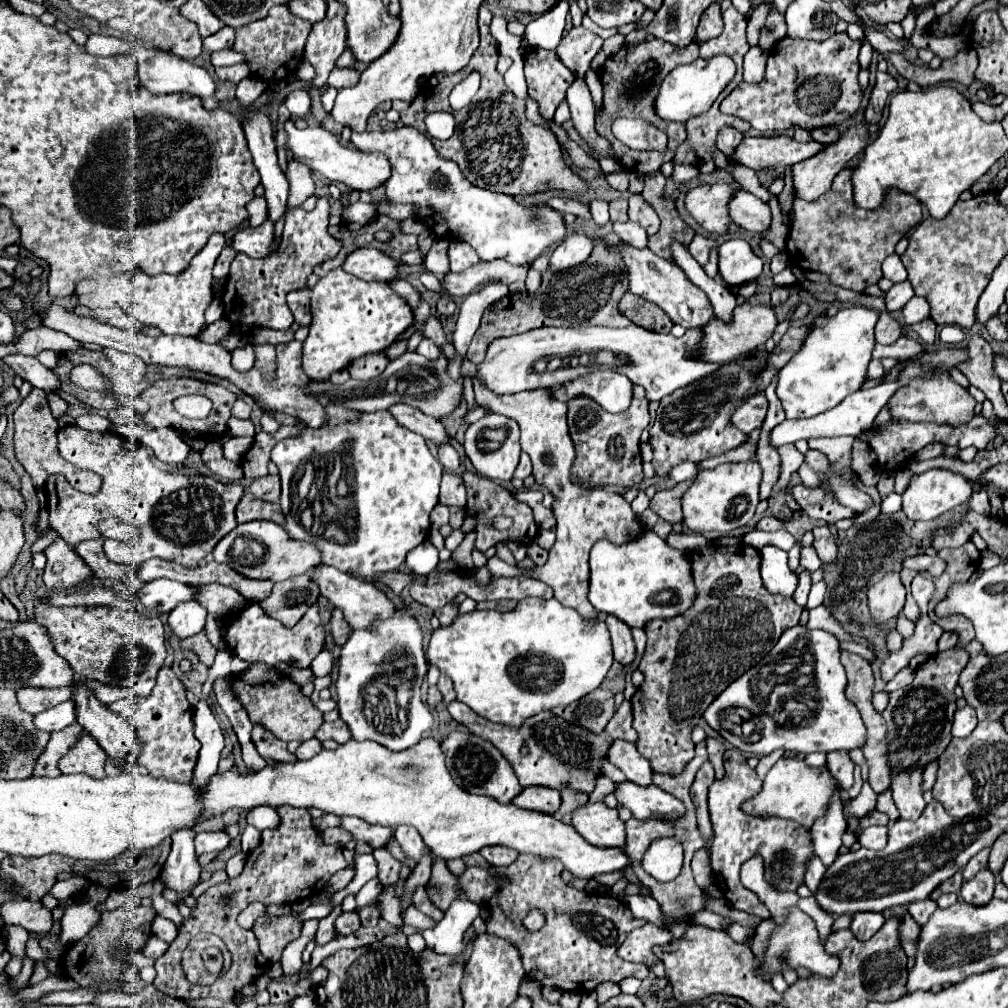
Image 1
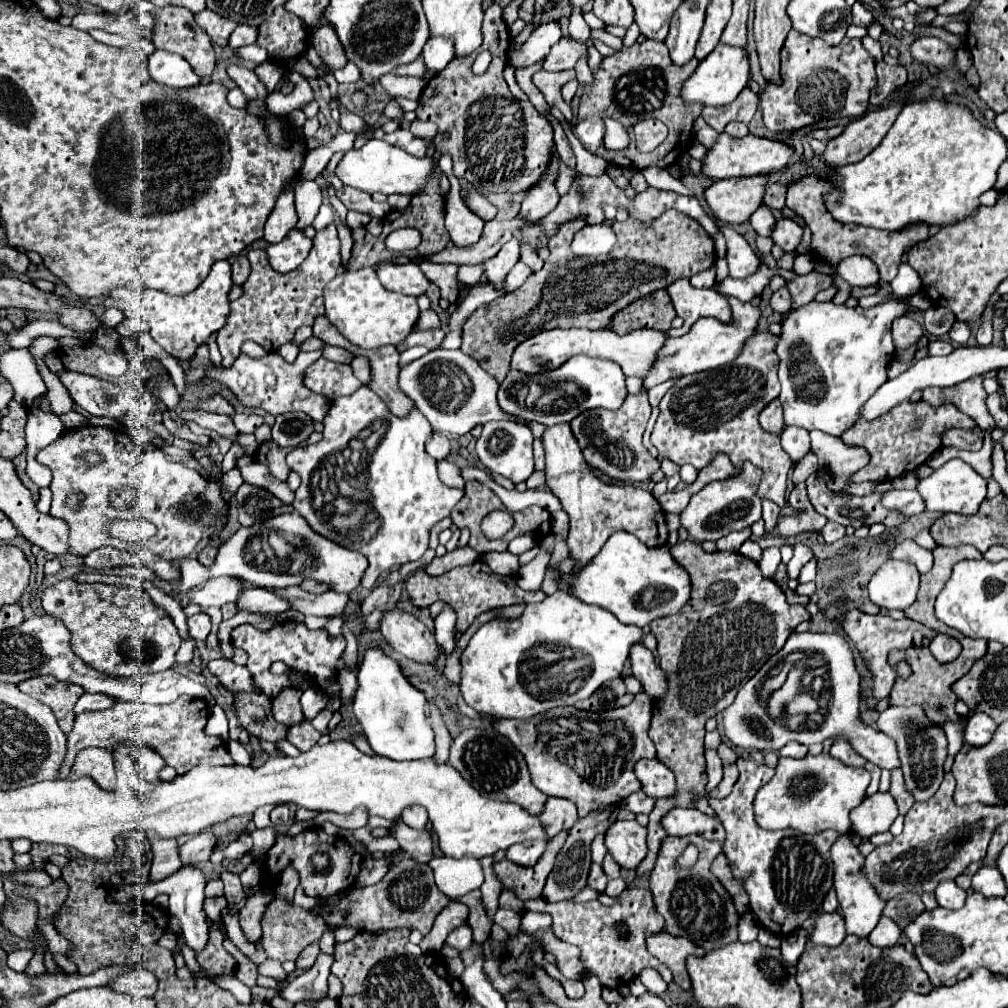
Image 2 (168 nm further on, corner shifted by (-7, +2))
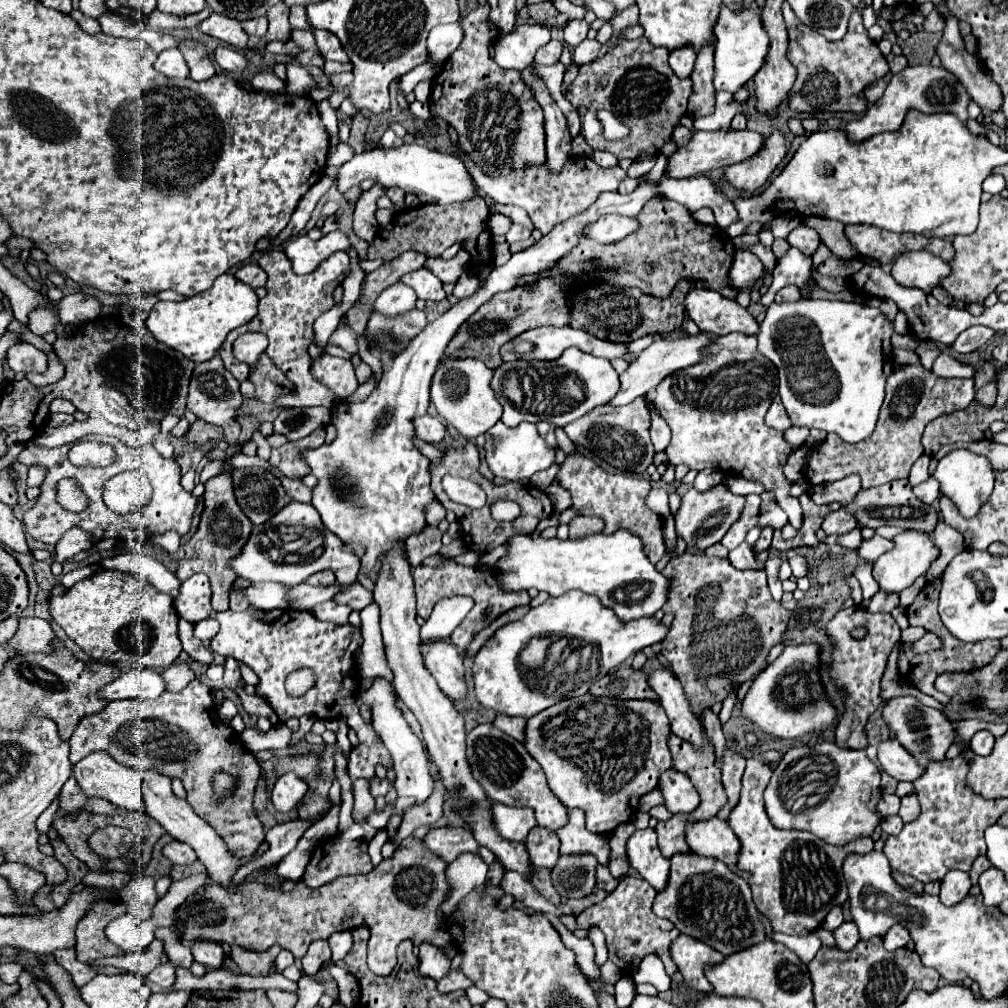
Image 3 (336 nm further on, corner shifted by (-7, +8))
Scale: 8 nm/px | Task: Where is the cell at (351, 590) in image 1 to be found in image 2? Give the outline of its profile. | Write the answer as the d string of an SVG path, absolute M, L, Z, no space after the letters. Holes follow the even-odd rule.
M395 608L383 616L379 630L399 654L419 664L433 666L437 662L439 646L435 642L435 636L413 614Z

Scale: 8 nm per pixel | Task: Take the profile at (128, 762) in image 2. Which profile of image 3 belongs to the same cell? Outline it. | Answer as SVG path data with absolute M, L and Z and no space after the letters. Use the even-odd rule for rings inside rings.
M145 770L145 772L141 772L141 776L143 776L141 794L143 794L143 802L145 802L145 812L151 818L155 818L167 830L167 834L171 838L175 838L179 842L187 842L197 852L197 858L205 864L207 874L211 876L213 882L217 882L221 886L231 886L231 878L237 872L239 862L237 862L235 856L231 856L227 852L227 846L223 844L221 836L205 820L201 820L183 798L177 798L173 794L169 776L163 776L155 770Z

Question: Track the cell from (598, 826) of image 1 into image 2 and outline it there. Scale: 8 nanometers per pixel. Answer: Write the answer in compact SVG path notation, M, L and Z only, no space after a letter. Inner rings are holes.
M635 820L613 822L607 830L605 844L621 868L637 870L647 856L647 828L639 826Z

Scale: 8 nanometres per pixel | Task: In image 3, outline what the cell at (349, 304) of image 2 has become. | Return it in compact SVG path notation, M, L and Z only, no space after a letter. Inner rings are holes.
M397 282L397 284L385 288L385 290L375 298L375 302L373 302L373 306L371 306L371 314L377 312L377 314L381 314L381 316L395 318L395 316L401 316L401 314L413 310L413 308L415 308L415 302L417 302L415 292L413 292L409 286Z

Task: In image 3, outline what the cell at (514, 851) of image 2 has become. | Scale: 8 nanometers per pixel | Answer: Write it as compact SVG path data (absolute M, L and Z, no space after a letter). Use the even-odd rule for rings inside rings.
M535 826L525 838L525 848L535 866L553 868L559 858L559 838L555 832L547 832L547 828Z

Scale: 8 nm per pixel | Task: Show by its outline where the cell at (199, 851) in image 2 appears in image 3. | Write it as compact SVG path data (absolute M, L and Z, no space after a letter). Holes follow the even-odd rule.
M171 840L163 846L163 854L167 858L171 858L173 864L191 864L197 856L195 856L195 850L189 846L189 844L183 844L179 840Z

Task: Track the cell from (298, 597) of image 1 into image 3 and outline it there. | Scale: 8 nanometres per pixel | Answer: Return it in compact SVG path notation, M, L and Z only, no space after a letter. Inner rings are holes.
M323 570L317 572L313 576L307 578L307 584L315 584L315 586L327 586L327 584L335 584L335 574L331 570Z

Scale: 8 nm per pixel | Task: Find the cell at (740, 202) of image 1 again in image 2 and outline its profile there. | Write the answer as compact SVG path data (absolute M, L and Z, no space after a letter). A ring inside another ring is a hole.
M785 218L781 222L777 222L771 238L777 246L781 246L785 252L795 252L799 242L801 242L801 236L803 236L803 228L799 224L795 224L793 220Z

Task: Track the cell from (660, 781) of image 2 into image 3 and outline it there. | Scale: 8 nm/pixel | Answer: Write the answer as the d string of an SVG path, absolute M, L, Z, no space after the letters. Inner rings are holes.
M669 768L667 772L661 772L657 788L665 800L665 808L673 814L691 812L699 804L699 794L693 788L691 780L683 772L677 772L673 768Z

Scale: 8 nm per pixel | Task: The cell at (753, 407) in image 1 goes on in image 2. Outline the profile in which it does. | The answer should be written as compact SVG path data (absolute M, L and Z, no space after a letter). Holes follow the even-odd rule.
M773 400L773 402L761 412L761 418L759 418L759 420L761 420L763 430L767 430L767 432L775 432L775 434L781 434L781 430L785 428L781 402L779 402L779 400Z

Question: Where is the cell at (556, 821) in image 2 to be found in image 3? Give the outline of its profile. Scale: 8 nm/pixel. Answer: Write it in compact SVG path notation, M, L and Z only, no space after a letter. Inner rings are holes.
M579 808L567 810L567 824L559 828L557 832L561 840L561 854L595 854L599 864L609 862L609 844L603 840L603 836L587 832L585 818Z

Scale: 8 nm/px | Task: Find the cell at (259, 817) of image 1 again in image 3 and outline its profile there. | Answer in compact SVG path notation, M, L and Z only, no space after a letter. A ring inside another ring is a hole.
M295 774L283 776L275 784L275 788L271 790L271 804L273 804L273 808L277 812L281 812L281 814L289 812L305 796L307 788L309 786L303 780L299 780L299 776L295 776Z

